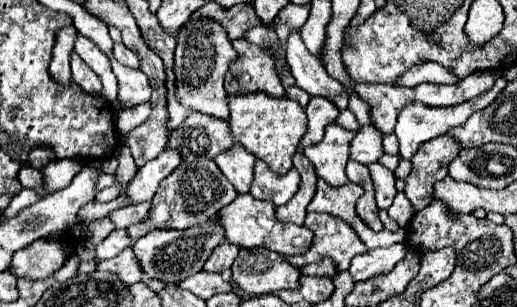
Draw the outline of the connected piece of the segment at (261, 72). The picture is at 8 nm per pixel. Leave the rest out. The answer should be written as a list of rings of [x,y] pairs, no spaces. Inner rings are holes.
[[[244,37],[232,45],[238,51],[238,59],[226,73],[226,93],[246,95],[260,91],[270,97],[284,97],[282,81],[274,69],[274,57],[268,57],[262,47],[248,43]]]

